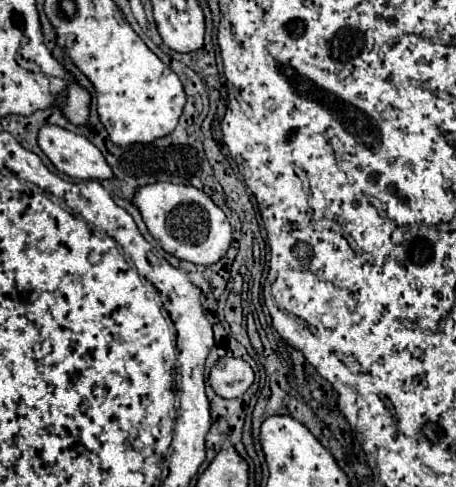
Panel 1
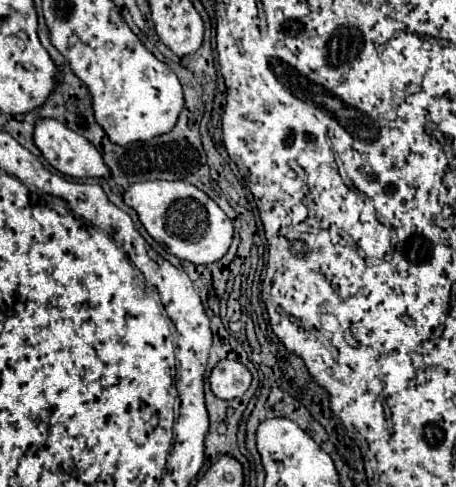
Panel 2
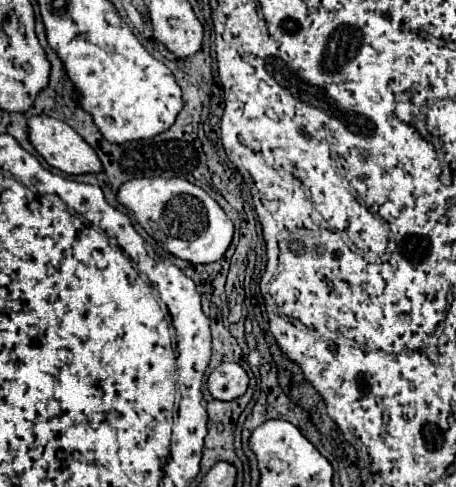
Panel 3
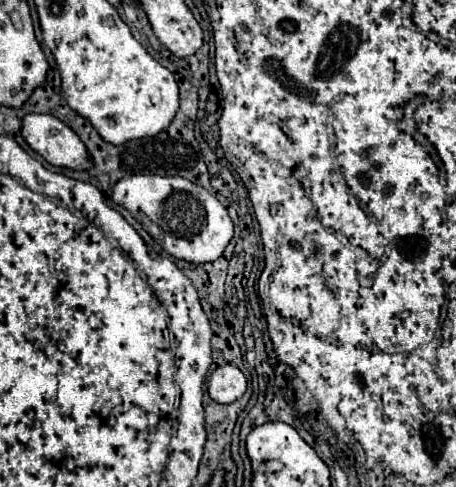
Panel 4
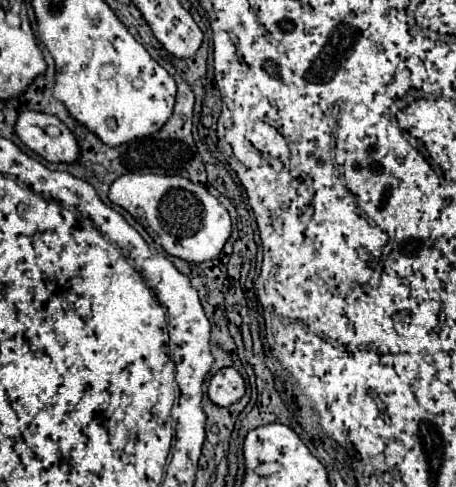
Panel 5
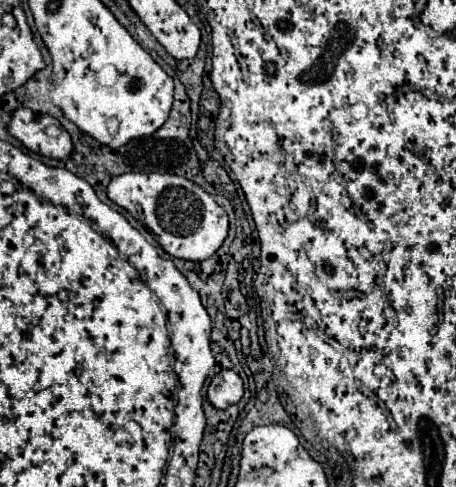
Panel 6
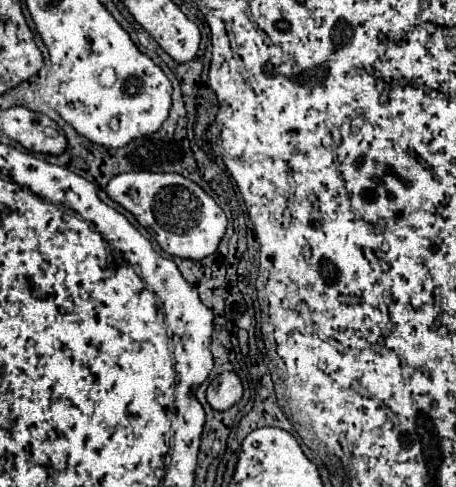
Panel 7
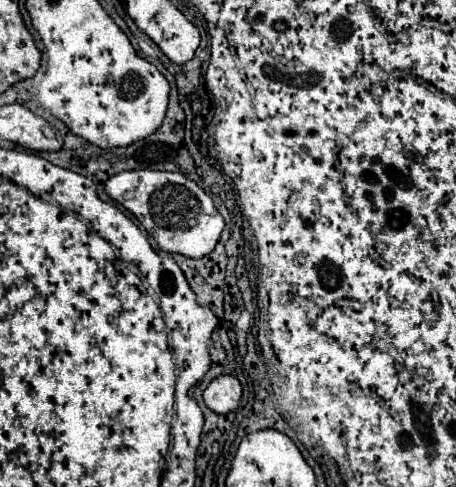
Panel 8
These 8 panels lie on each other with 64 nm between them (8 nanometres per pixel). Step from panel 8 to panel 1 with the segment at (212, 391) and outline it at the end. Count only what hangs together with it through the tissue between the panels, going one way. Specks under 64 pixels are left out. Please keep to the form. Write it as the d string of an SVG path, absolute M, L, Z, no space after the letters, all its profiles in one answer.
M220 358L208 376L212 390L222 398L238 398L242 396L250 384L254 382L254 372L250 364L242 358Z

